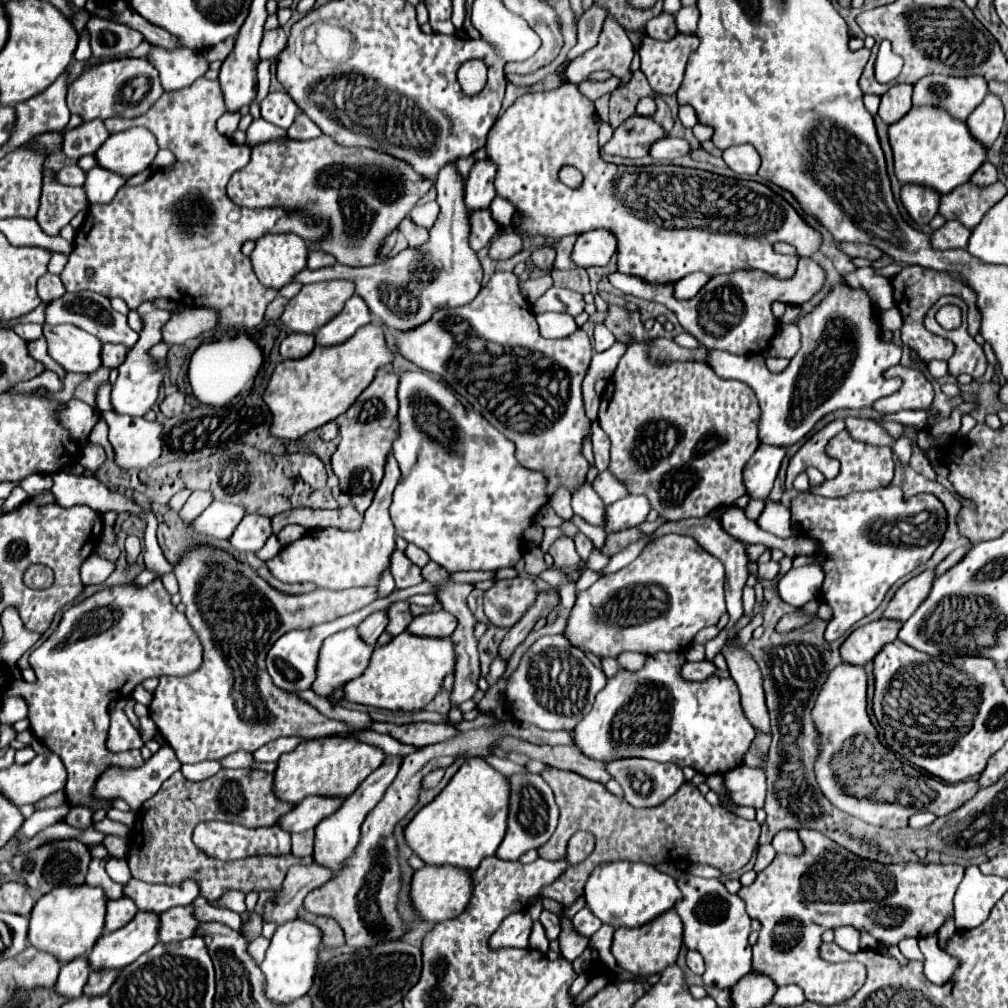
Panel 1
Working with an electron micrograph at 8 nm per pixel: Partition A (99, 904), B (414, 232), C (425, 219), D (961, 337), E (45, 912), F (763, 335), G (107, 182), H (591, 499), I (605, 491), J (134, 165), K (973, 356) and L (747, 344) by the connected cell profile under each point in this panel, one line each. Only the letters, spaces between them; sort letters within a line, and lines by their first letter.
A E
B
C
D K
F L
G
H
I
J

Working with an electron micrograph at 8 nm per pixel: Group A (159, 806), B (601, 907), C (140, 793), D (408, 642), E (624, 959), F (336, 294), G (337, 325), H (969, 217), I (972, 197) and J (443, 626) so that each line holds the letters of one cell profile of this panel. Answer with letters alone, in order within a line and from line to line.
A
B
C
D
E
F
G
H I
J

